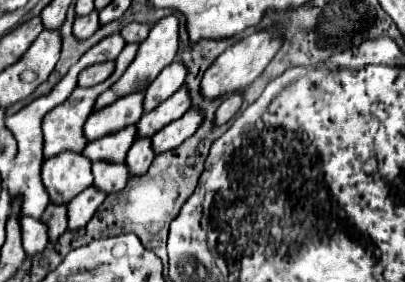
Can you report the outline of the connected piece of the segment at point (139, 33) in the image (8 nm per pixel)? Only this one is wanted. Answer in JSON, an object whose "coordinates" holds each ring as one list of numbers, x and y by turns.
{"coordinates":[[131,22,121,28,121,34,123,34,123,38,127,38,127,42,143,42,149,34,149,24]]}

